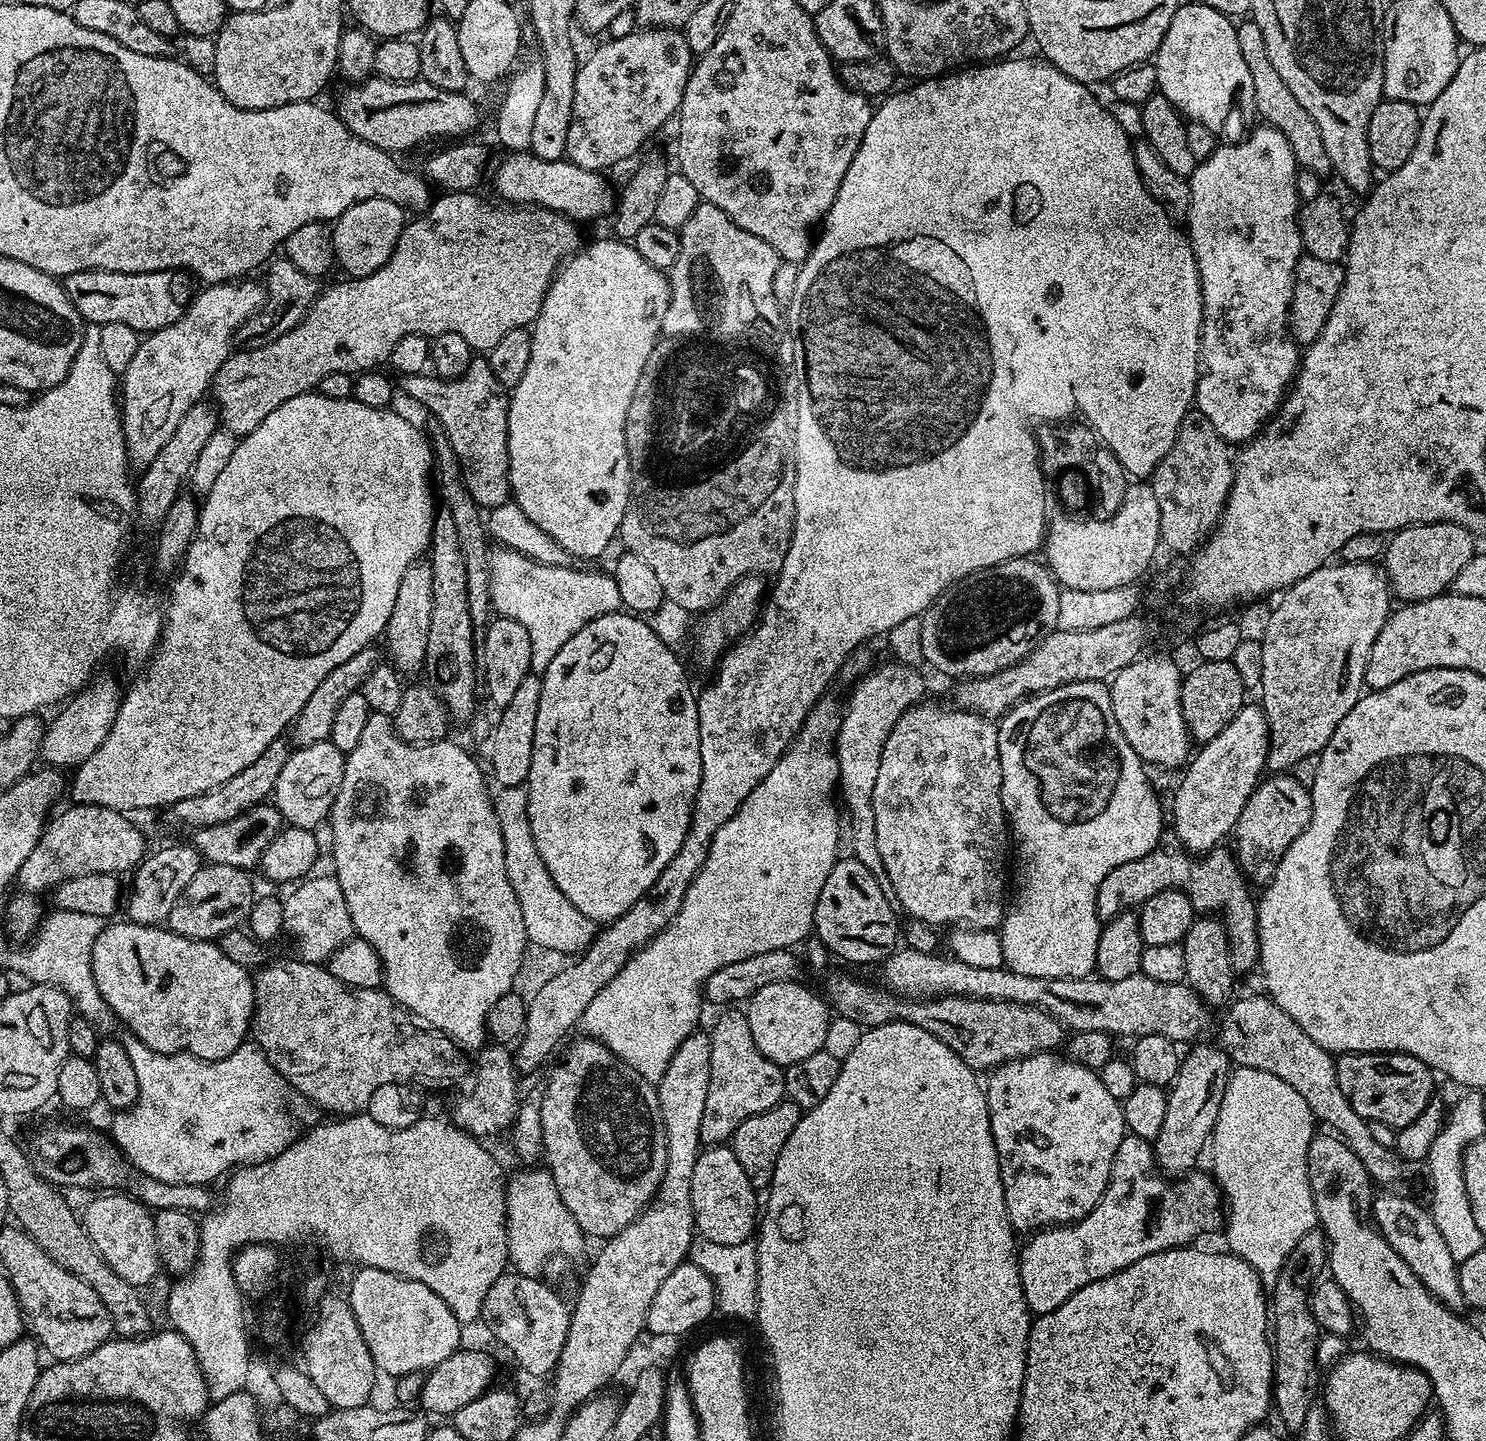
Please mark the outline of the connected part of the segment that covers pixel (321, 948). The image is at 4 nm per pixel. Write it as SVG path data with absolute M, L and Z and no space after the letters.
M310 876L295 885L283 899L283 931L294 938L297 957L308 964L325 963L353 936L352 919L334 876Z

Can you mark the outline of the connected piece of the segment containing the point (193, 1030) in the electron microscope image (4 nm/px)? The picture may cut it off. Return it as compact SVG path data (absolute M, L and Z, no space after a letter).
M109 923L98 934L92 951L92 973L113 1017L128 1027L150 1050L163 1056L186 1052L200 1060L221 1060L249 1039L256 986L249 969L226 958L216 942L195 940L155 924Z

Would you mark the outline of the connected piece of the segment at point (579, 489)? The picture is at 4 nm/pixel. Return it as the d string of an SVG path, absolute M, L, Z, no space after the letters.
M615 238L607 239L596 240L593 244L585 243L579 251L569 255L561 263L542 302L542 310L536 323L530 328L532 345L526 374L522 374L522 382L518 382L516 387L511 389L508 402L511 499L521 507L526 518L534 522L535 526L541 527L569 557L600 556L607 550L608 543L617 539L620 523L628 507L628 496L632 493L632 471L626 450L626 410L630 410L630 398L634 398L634 386L638 386L638 378L642 378L646 358L650 358L661 339L662 318L666 318L666 306L672 297L667 275L661 269L650 266L650 262L646 262L638 254L635 243Z

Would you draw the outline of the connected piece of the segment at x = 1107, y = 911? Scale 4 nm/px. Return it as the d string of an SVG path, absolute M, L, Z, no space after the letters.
M1161 842L1150 854L1142 858L1134 858L1134 862L1122 862L1106 878L1102 878L1102 886L1098 886L1096 913L1101 921L1113 920L1125 910L1139 909L1154 894L1162 894L1162 890L1177 888L1190 898L1190 902L1200 914L1216 914L1222 917L1226 936L1230 942L1230 962L1233 973L1248 972L1255 969L1260 962L1260 943L1258 942L1257 901L1253 889L1246 883L1246 877L1240 871L1240 865L1227 847L1217 846L1210 852L1193 854L1179 842Z

